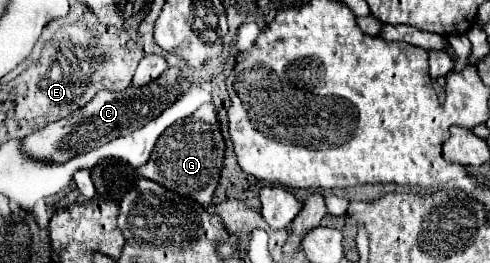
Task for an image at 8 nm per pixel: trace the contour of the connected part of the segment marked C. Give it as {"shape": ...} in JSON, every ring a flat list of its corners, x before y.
{"shape":[[168,68,158,80,154,80,148,86,142,88,128,88,124,92,106,92,100,90,86,106,76,110,74,114,56,120,48,124,46,128,32,132,22,138,22,150,34,158,34,160,46,160,50,164,60,164,66,162,78,154,84,154,88,150,94,150,106,142,110,142,116,136,124,136,136,130,136,126,144,126,146,122,154,120,162,110,174,104,176,96,180,94,180,84,178,84,180,70,178,68]]}

